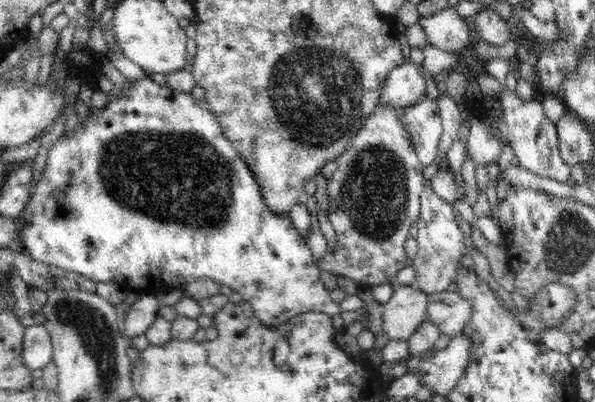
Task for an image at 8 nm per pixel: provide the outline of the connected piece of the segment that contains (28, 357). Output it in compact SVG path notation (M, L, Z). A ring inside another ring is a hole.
M33 324L25 328L23 335L22 362L31 372L43 367L53 359L53 345L44 324Z

